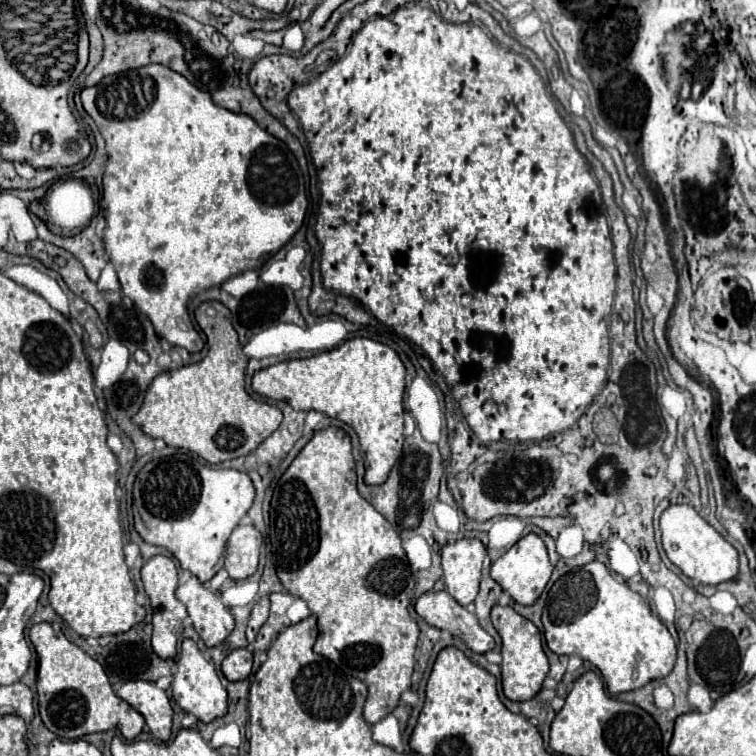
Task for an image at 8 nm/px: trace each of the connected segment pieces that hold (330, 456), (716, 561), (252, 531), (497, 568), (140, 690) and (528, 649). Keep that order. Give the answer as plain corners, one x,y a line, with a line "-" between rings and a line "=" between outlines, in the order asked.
328,427
328,429
322,429
322,431
314,433
314,437
304,445
304,449
298,453
298,457
292,461
292,465
280,477
278,487
274,489
274,501
270,501
270,543
272,543
274,565
276,565
276,571
278,571
278,577
280,577
282,585
286,587
288,593
304,599
308,603
308,609
312,611
312,615
316,615
316,619
318,619
318,639
314,643
314,651
318,655
324,655
326,659
334,661
346,675
358,677
360,681
366,683
368,699
366,699
366,705
364,705
364,719
370,725
380,721
382,717
392,713
392,709
398,705
400,693
410,689
410,679
412,679
412,671
414,671
414,649
416,649
416,641
418,641
418,633
420,633
416,621
408,613
408,603
412,599
414,579
412,579
410,565
406,561
406,553
404,553
404,549
400,545
398,533
366,499
360,497
360,493
356,489
356,471
354,471
352,445
350,445
350,437
346,435
344,429
=
670,505
660,517
662,547
668,559
682,569
690,579
698,579
702,585
718,585
722,581
734,579
738,573
738,553
736,549
702,519
690,505
=
238,525
230,539
224,557
224,569
232,579
246,579
256,573
262,535
254,525
=
528,533
524,535
516,545
512,545
500,559
496,559
492,563
492,569
490,569
490,577
504,589
510,593
510,597
520,603
520,605
532,605
540,593
544,591
548,579
552,575
552,565
548,561
548,553
546,553
546,545
544,541
534,535
534,533
=
128,681
118,689
118,697
132,705
142,717
150,733
160,739
168,741
172,732
172,707
170,699
162,689
148,681
=
494,605
492,609
492,623
502,637
502,689
510,701
528,701
540,689
542,681
548,675
548,659
542,649
542,639
538,627
516,613
512,607

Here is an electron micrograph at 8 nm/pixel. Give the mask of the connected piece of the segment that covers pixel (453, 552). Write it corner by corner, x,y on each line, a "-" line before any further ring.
466,537
442,547
446,591
464,607
472,603
478,595
484,557
486,547
476,537

